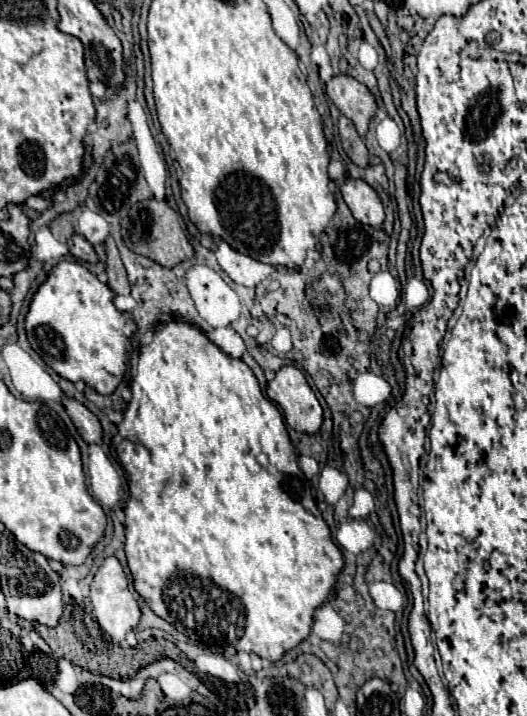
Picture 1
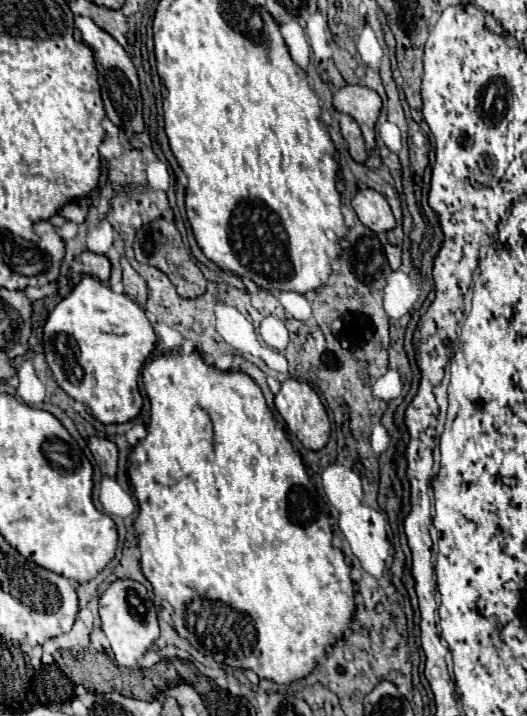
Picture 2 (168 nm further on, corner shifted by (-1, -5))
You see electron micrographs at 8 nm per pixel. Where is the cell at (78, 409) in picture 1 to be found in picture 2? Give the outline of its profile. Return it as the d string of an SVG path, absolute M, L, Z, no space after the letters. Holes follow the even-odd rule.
M89 438L89 450L91 454L95 456L103 476L113 476L115 480L115 474L117 474L117 446L111 442L111 440L105 440L105 438Z

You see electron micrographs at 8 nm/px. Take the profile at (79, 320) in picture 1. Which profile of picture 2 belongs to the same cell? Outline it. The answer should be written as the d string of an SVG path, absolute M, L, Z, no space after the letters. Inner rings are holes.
M83 276L83 280L73 288L73 292L63 298L55 310L49 314L43 330L43 346L49 368L55 372L57 384L73 398L83 402L91 414L101 424L123 424L139 416L143 408L143 396L139 392L139 406L133 406L135 394L139 390L139 374L143 364L151 358L157 344L157 334L153 324L145 316L145 310L125 294L115 294L109 286L93 276Z

